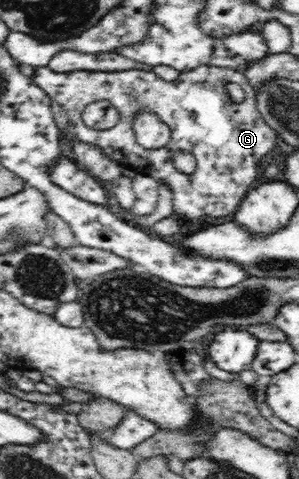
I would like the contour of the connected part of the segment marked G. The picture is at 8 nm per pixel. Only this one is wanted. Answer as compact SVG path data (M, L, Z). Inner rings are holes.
M201 65L191 70L180 72L173 82L159 78L155 72L141 69L127 69L115 72L93 72L78 70L73 72L53 72L48 66L34 67L32 81L42 88L51 99L53 118L65 137L71 141L93 145L125 170L135 170L137 175L155 178L161 184L167 184L173 193L174 212L185 218L199 216L229 216L237 211L239 204L245 199L247 190L259 176L259 162L275 148L278 135L261 116L256 105L256 92L244 73L227 67ZM235 82L245 92L242 102L235 103L229 97L225 84ZM106 100L118 110L118 123L110 129L90 129L82 119L85 106L93 102ZM139 112L152 112L171 129L171 141L159 150L146 150L137 143L133 131L133 116ZM175 152L189 152L195 156L197 170L193 174L178 172L174 164Z

